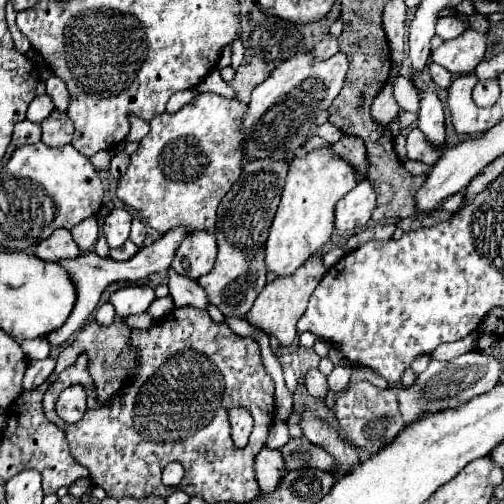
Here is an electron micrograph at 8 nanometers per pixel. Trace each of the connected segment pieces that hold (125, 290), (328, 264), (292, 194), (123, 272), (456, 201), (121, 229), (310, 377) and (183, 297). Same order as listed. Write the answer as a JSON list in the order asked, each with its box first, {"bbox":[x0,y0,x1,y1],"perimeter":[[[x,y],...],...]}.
[{"bbox":[110,285,156,317],"perimeter":[[[128,285],[128,287],[122,287],[116,293],[112,293],[110,303],[114,305],[118,315],[128,317],[128,315],[144,313],[152,305],[154,299],[156,299],[156,295],[150,285]]]},{"bbox":[322,247,344,269],"perimeter":[[[336,247],[336,249],[330,250],[323,256],[322,262],[327,269],[330,269],[342,259],[342,255],[344,255],[344,249],[342,247]]]},{"bbox":[266,147,356,275],"perimeter":[[[322,147],[296,157],[288,167],[284,193],[266,243],[266,267],[274,275],[292,275],[332,235],[336,203],[356,187],[356,169],[332,149]]]},{"bbox":[46,227,194,347],"perimeter":[[[174,227],[170,229],[168,233],[164,233],[158,241],[154,241],[150,247],[142,247],[132,259],[128,261],[114,261],[114,259],[100,259],[96,253],[82,253],[82,257],[76,257],[76,259],[66,259],[66,261],[60,261],[60,265],[70,273],[70,277],[74,277],[76,285],[78,285],[78,301],[70,313],[70,317],[66,319],[66,323],[50,333],[46,339],[50,343],[50,347],[58,347],[62,345],[64,341],[68,341],[78,329],[82,329],[82,325],[86,325],[88,317],[92,315],[92,311],[96,309],[98,301],[100,301],[100,295],[102,291],[114,283],[114,281],[140,281],[144,277],[148,277],[150,273],[156,273],[156,271],[166,271],[176,255],[176,249],[180,247],[180,243],[190,237],[194,231],[190,227]]]},{"bbox":[440,189,466,213],"perimeter":[[[462,189],[460,193],[456,193],[456,195],[452,195],[450,199],[446,199],[444,203],[442,203],[442,207],[440,209],[444,209],[444,211],[448,211],[448,213],[456,213],[460,207],[462,207],[462,201],[464,201],[464,195],[466,195],[466,189]]]},{"bbox":[102,209,132,247],"perimeter":[[[114,209],[104,219],[102,231],[106,233],[106,241],[110,247],[120,247],[128,239],[130,223],[132,223],[132,215],[126,209]]]},{"bbox":[306,369,328,399],"perimeter":[[[310,369],[308,375],[306,375],[306,389],[312,397],[324,399],[326,393],[328,393],[328,381],[318,369]]]},{"bbox":[168,269,208,309],"perimeter":[[[168,269],[168,287],[170,287],[170,297],[174,299],[176,307],[206,309],[208,297],[194,279],[182,277],[174,269]]]}]

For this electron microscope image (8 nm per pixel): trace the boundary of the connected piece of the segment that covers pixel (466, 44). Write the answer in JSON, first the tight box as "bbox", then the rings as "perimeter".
{"bbox":[432,29,486,75],"perimeter":[[[468,29],[456,39],[444,41],[436,51],[432,51],[432,61],[446,67],[454,75],[464,75],[474,71],[482,61],[486,51],[486,35]]]}

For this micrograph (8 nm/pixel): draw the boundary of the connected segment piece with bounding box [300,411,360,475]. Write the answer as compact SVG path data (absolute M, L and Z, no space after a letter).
M304 411L300 415L300 427L308 441L334 453L334 457L338 457L338 461L342 461L342 469L338 469L338 475L348 473L352 469L352 465L360 463L358 449L352 447L350 441L346 441L336 429L332 429L324 419L314 415L312 411Z

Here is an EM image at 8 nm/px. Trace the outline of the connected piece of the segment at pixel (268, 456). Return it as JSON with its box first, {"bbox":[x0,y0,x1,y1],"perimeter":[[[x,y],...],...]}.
{"bbox":[256,447,286,493],"perimeter":[[[264,447],[262,453],[258,453],[258,461],[256,461],[256,477],[258,477],[260,491],[272,493],[280,485],[284,475],[286,475],[286,467],[284,467],[282,453]]]}

